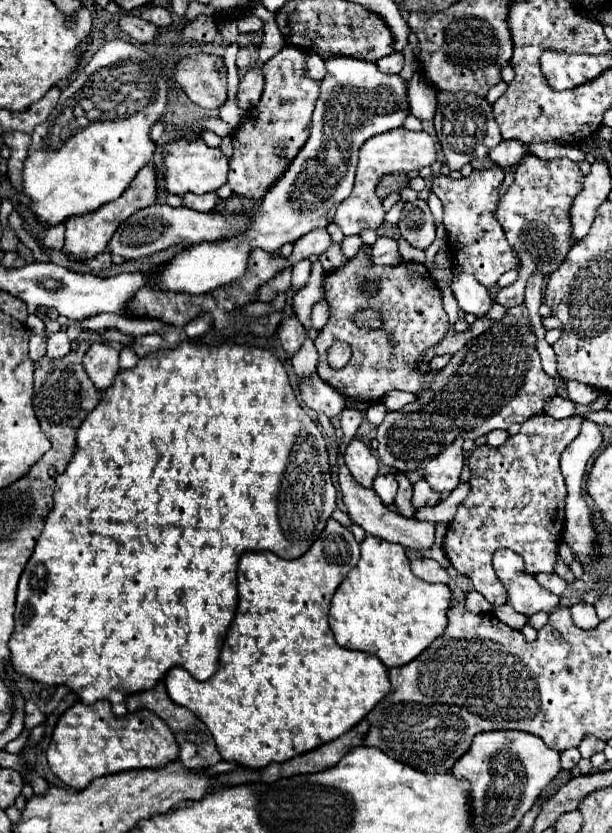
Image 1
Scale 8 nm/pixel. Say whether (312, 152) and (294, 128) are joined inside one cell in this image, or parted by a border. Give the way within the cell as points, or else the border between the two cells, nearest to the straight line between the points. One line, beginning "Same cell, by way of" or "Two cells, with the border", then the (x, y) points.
Two cells, with the border (271, 188), (285, 174), (285, 171), (291, 166), (295, 157), (309, 140), (310, 130), (312, 129), (312, 114), (320, 95), (321, 82)

